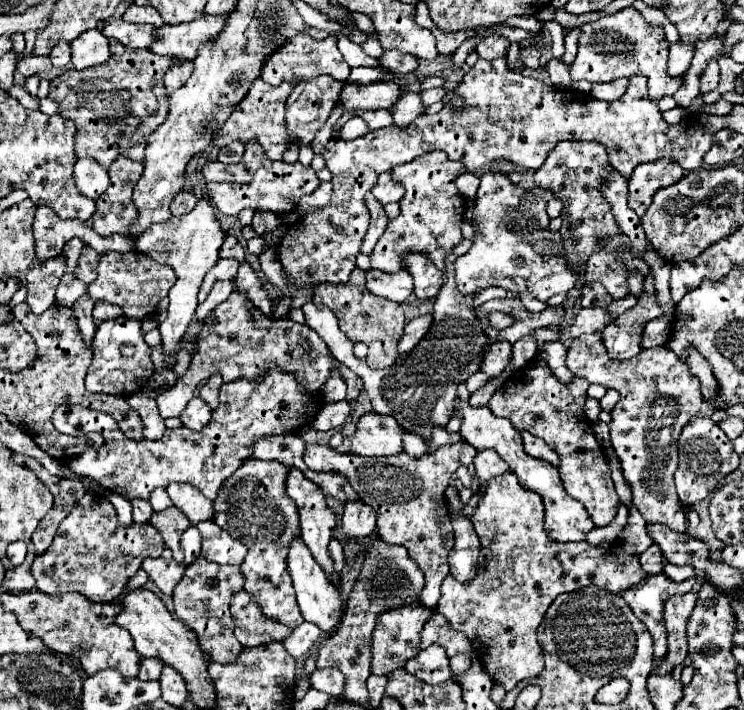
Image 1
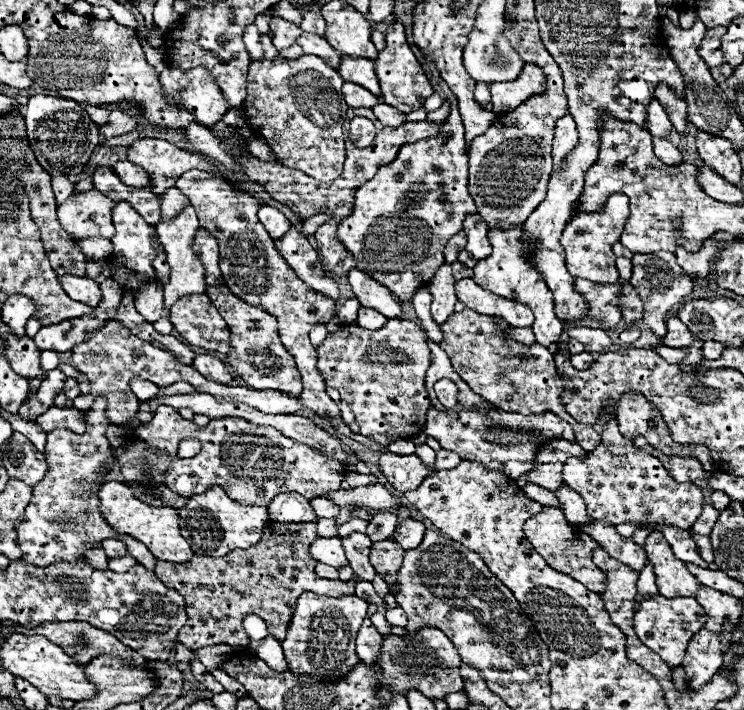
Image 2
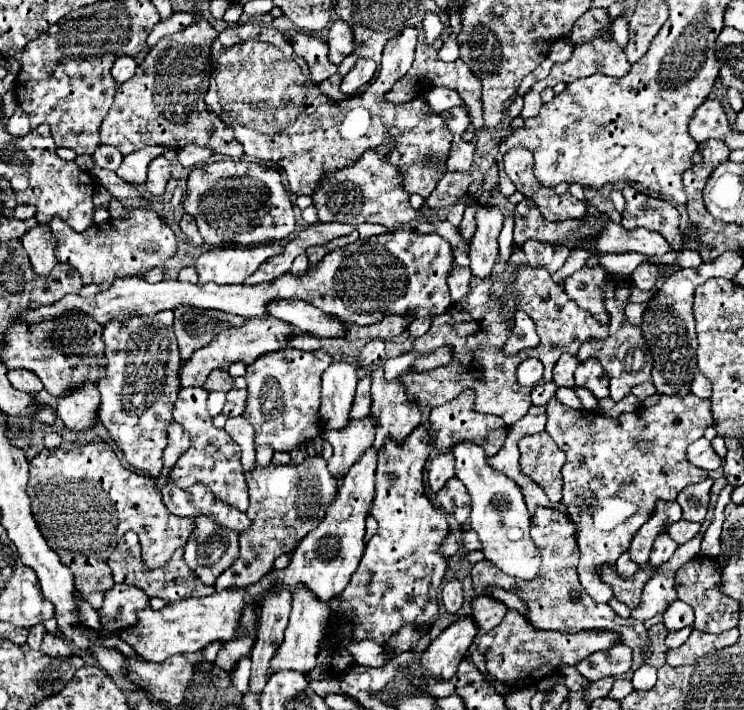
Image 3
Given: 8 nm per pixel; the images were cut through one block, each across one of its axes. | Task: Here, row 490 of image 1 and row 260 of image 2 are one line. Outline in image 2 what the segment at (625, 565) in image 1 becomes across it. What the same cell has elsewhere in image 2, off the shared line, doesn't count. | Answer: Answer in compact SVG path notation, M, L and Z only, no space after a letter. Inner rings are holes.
M514 224L514 226L506 228L506 230L492 228L492 230L488 230L488 238L490 238L490 244L492 244L492 254L488 258L480 260L472 268L474 270L472 280L478 286L482 286L484 290L494 292L496 296L508 298L512 302L526 304L534 312L534 316L536 316L536 320L532 324L532 330L536 334L536 342L538 344L542 344L542 346L548 348L550 344L558 342L564 324L554 316L552 292L548 290L542 274L530 264L530 258L540 248L540 244L536 240L526 240L522 224Z

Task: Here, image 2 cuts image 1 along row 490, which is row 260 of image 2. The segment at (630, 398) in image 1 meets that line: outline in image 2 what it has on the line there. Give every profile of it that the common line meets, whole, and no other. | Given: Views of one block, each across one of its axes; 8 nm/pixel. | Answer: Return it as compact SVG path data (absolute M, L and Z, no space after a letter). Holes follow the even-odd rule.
M654 252L654 254L634 254L632 258L632 278L630 284L636 288L642 306L644 306L644 322L648 324L648 328L662 338L666 334L666 316L670 312L674 312L684 298L692 292L692 278L678 266L676 256L672 252Z

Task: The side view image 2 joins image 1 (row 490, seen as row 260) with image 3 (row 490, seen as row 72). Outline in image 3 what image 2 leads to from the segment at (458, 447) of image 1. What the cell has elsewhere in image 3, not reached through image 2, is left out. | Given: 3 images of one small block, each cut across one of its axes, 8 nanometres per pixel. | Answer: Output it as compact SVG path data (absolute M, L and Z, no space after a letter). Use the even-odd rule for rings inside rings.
M446 452L432 460L428 470L428 484L432 492L438 492L450 478L454 478L454 456Z

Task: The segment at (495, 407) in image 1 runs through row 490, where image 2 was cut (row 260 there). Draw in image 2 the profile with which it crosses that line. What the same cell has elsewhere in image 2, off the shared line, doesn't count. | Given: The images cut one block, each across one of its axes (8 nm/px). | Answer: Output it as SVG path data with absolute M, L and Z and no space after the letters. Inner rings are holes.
M616 194L614 198L608 198L602 212L582 212L566 224L562 234L562 246L566 250L566 266L572 276L602 284L618 282L616 256L612 254L612 244L618 242L618 236L622 234L624 224L628 220L628 212L628 198L624 194Z

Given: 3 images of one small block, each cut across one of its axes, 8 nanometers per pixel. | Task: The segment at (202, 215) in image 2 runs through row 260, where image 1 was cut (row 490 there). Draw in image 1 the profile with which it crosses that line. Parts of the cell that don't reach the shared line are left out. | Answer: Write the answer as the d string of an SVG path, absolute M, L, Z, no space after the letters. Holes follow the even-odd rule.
M256 458L244 462L220 488L218 498L214 500L214 522L232 538L248 546L248 554L240 566L246 578L244 590L254 596L262 614L268 620L296 628L304 618L298 610L286 558L292 540L300 536L300 518L294 500L286 494L288 472L290 470L280 462L264 462Z

